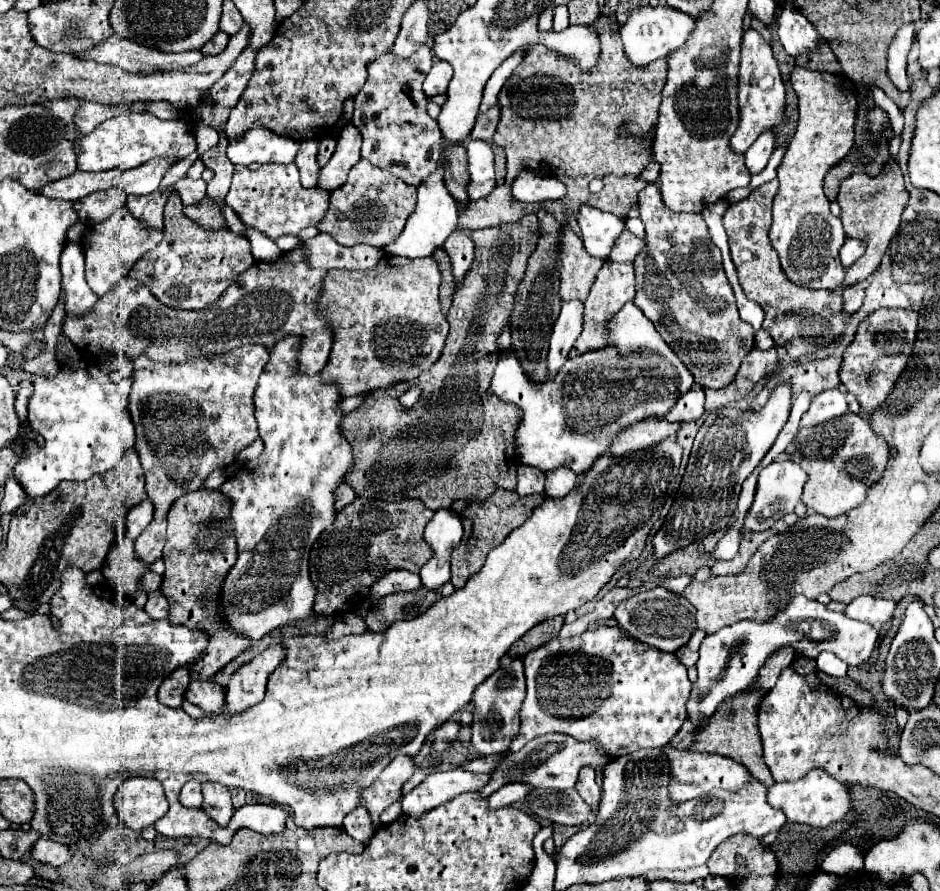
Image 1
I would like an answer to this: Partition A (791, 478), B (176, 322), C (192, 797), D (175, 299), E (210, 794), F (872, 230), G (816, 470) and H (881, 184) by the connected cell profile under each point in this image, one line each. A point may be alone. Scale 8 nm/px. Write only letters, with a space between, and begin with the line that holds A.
A
B
C
D
E
F H
G

